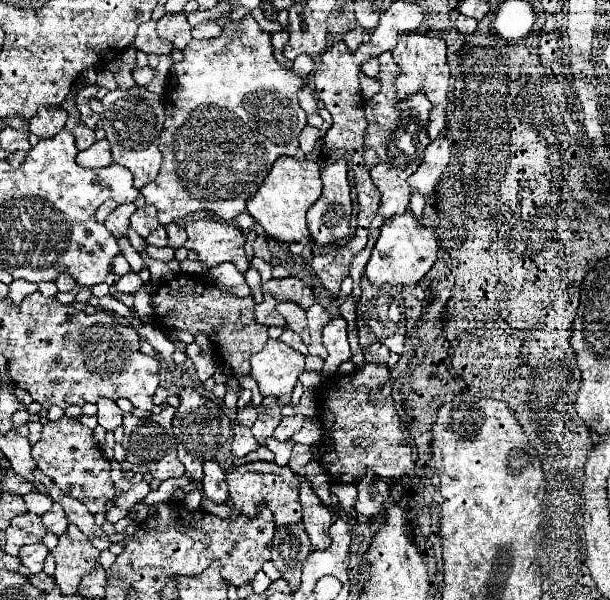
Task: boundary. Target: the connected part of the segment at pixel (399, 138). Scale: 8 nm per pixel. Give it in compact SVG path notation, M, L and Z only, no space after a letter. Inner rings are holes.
M391 51L383 52L379 56L379 78L377 78L379 84L381 84L381 90L365 106L365 116L369 120L369 128L367 128L367 136L365 136L365 146L375 148L377 160L379 160L371 168L371 178L373 178L373 182L379 188L383 198L381 198L381 208L379 208L379 212L373 218L371 228L369 228L369 242L351 262L349 275L353 281L361 281L363 264L367 264L367 260L371 256L371 250L373 250L373 246L377 242L379 228L385 224L385 220L395 216L395 214L403 214L407 210L407 206L409 206L407 178L415 172L415 168L419 168L423 152L425 152L425 148L429 144L429 140L427 140L427 126L425 125L429 120L431 103L423 91L407 96L407 100L397 100L397 96L395 96L395 80L397 80L397 76L399 76L399 64L393 62Z

